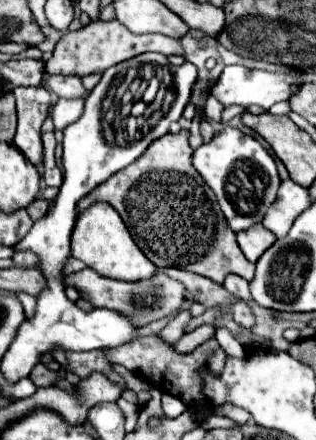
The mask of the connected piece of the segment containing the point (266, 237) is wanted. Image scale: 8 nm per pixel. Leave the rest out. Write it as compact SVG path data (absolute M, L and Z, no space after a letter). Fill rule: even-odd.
M261 223L237 233L237 243L251 263L257 263L257 259L275 243L275 239L277 237L271 235L271 231L267 231Z

